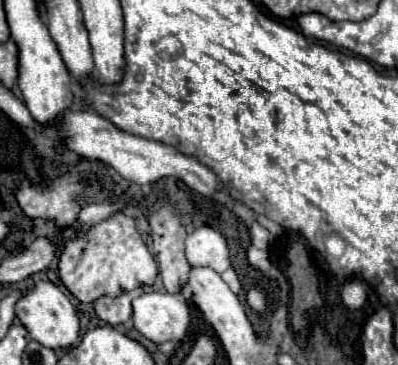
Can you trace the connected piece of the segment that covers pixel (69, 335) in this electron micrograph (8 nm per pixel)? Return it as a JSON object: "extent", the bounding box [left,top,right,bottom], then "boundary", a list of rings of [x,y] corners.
{"extent":[16,281,80,349],"boundary":[[[40,281],[34,289],[28,289],[16,303],[16,315],[28,329],[30,337],[50,349],[72,349],[80,335],[80,319],[68,297],[50,281]]]}

